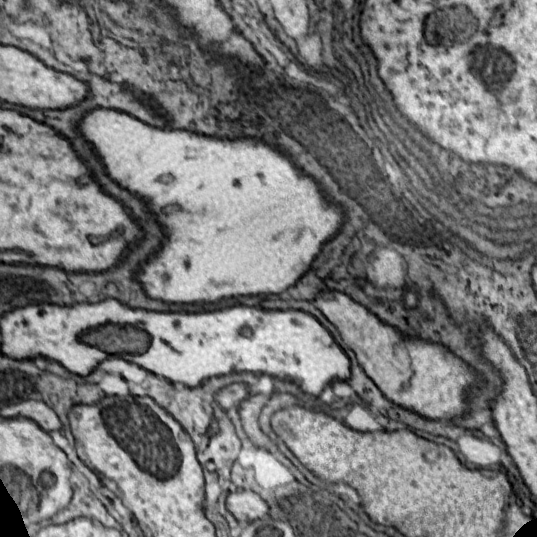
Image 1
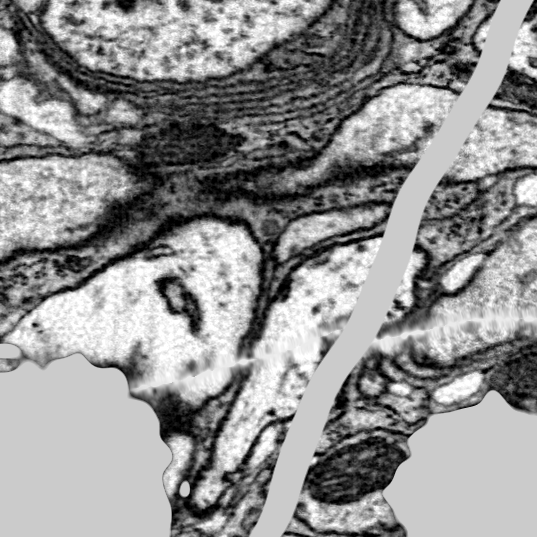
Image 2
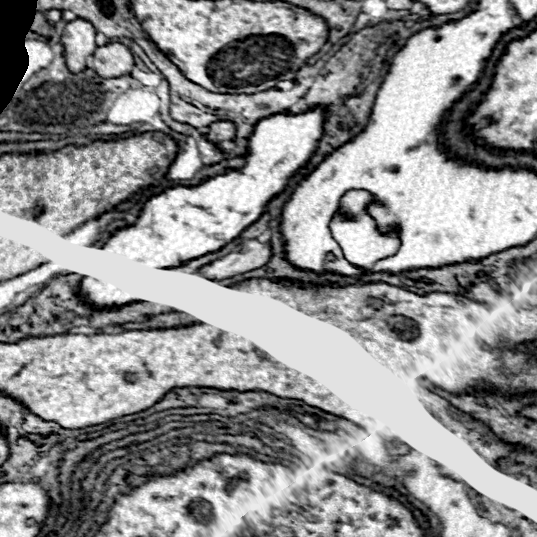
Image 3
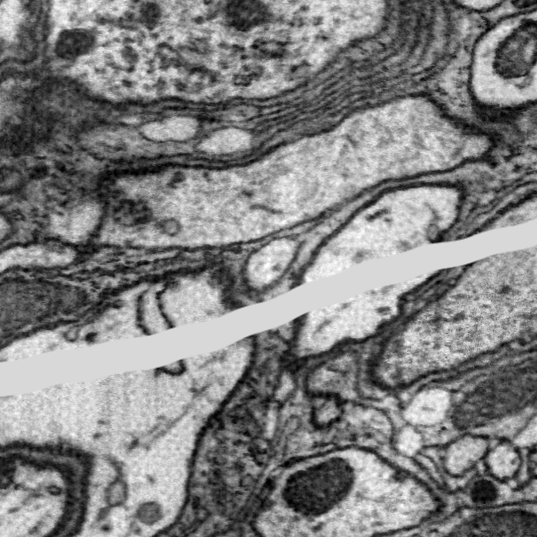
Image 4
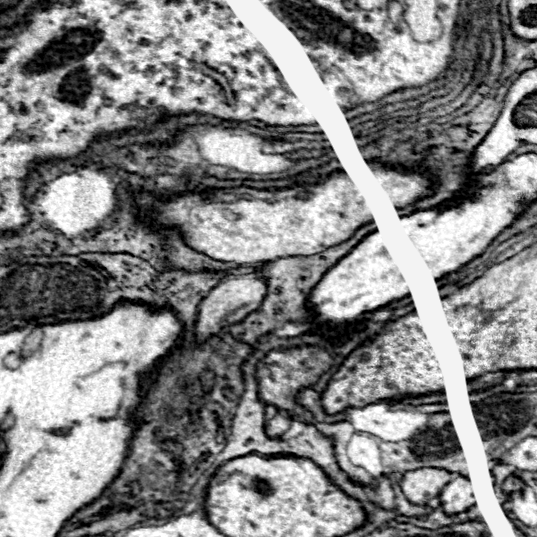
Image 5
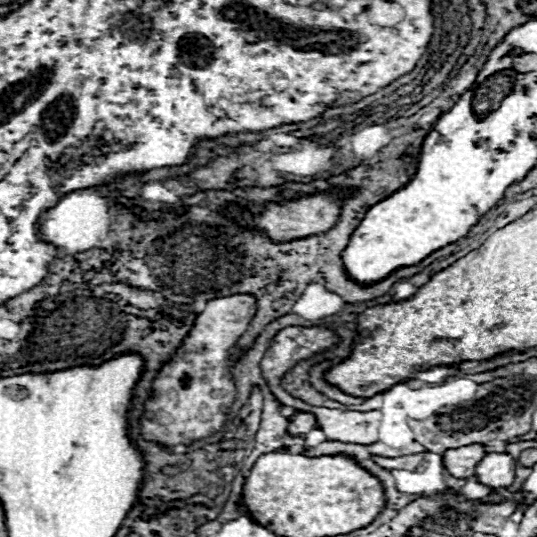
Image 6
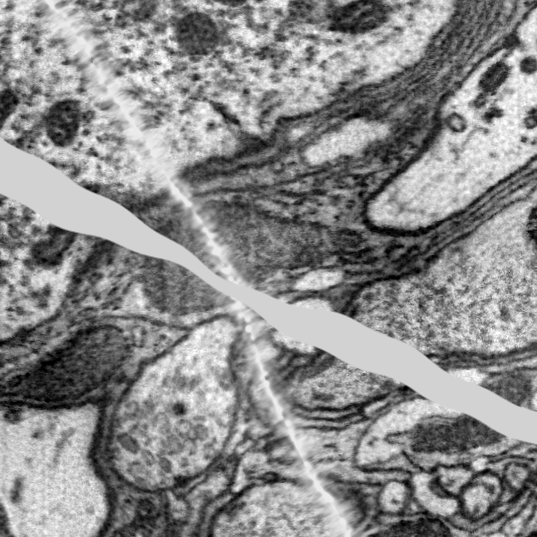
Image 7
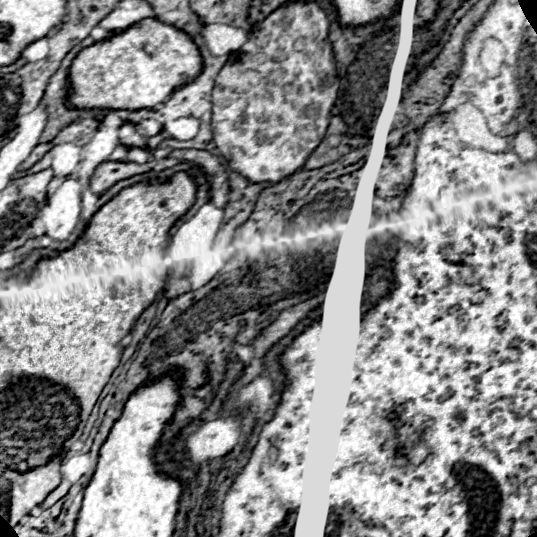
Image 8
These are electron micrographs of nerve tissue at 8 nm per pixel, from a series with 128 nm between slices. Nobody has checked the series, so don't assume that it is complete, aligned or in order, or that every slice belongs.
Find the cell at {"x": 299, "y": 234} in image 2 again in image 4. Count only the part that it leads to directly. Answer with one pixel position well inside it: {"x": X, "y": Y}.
{"x": 266, "y": 266}

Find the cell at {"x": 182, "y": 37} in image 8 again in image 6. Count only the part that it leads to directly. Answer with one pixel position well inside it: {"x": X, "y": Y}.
{"x": 305, "y": 498}

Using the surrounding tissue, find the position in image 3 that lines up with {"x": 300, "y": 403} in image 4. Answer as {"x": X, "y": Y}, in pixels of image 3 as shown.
{"x": 263, "y": 139}

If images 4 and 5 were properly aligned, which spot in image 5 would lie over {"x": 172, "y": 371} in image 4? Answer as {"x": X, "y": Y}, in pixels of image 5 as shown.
{"x": 146, "y": 345}

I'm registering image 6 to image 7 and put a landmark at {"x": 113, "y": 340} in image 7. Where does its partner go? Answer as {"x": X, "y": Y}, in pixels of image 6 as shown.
{"x": 116, "y": 322}

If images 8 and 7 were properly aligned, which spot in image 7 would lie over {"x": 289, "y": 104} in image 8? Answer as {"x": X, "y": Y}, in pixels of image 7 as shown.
{"x": 152, "y": 412}

